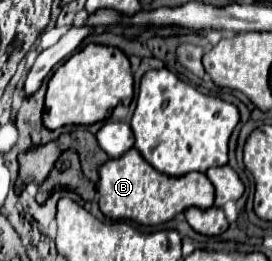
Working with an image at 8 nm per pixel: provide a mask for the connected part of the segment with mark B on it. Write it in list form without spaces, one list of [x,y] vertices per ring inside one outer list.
[[[130,148],[120,158],[112,158],[100,168],[98,180],[100,210],[112,220],[132,220],[144,226],[154,226],[172,220],[178,212],[196,206],[210,208],[214,204],[214,186],[202,172],[190,172],[182,178],[160,174],[152,168],[136,148]]]

